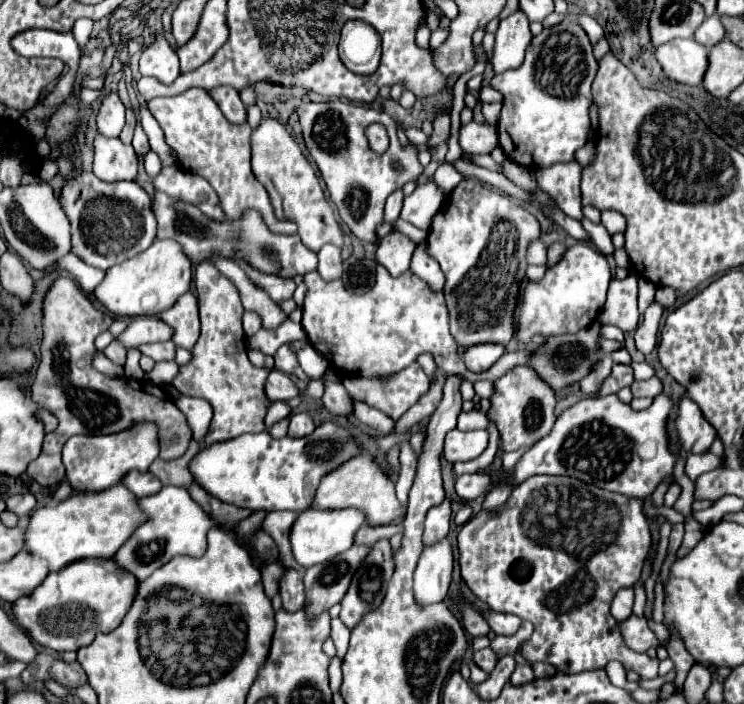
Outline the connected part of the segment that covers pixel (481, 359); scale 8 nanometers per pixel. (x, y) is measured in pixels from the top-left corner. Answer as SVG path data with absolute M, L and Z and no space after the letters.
M499 344L469 346L469 348L465 350L463 362L465 362L467 370L471 370L471 372L483 372L483 370L487 370L493 362L497 362L503 352L505 352L505 346L499 346Z

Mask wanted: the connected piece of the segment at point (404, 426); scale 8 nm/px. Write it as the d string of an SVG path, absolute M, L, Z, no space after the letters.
M437 370L437 386L431 386L429 392L423 394L423 396L419 398L419 402L417 402L411 410L407 410L407 412L397 420L397 424L395 424L395 432L397 432L397 434L407 432L411 426L419 424L423 418L427 418L427 416L433 414L433 410L435 410L437 404L441 402L445 378L447 378L445 372L443 372L443 370Z

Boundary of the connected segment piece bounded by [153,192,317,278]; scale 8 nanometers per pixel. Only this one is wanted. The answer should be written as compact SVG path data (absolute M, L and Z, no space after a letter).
M161 192L155 194L153 212L157 218L157 238L171 238L179 242L183 252L189 256L193 264L203 262L209 250L217 250L219 254L225 254L227 258L229 256L245 258L249 264L257 266L257 270L267 272L267 274L281 274L283 278L293 278L297 274L307 274L307 272L317 270L317 254L305 248L301 238L297 238L297 234L281 236L281 234L269 232L257 212L245 214L241 222L217 224L205 218L195 206L177 202L175 198L169 198Z

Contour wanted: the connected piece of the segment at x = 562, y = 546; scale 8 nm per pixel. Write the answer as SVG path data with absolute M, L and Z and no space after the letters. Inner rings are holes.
M531 476L509 494L501 508L477 512L461 528L457 546L461 576L473 594L493 612L509 612L533 622L535 632L525 642L523 654L527 660L549 662L567 674L599 670L605 668L607 662L619 660L641 678L657 676L657 658L633 652L625 642L621 648L621 632L617 630L617 620L609 612L615 592L639 580L643 560L651 546L651 530L647 518L641 516L639 498L607 492L569 476ZM543 506L557 506L555 514L543 516Z

